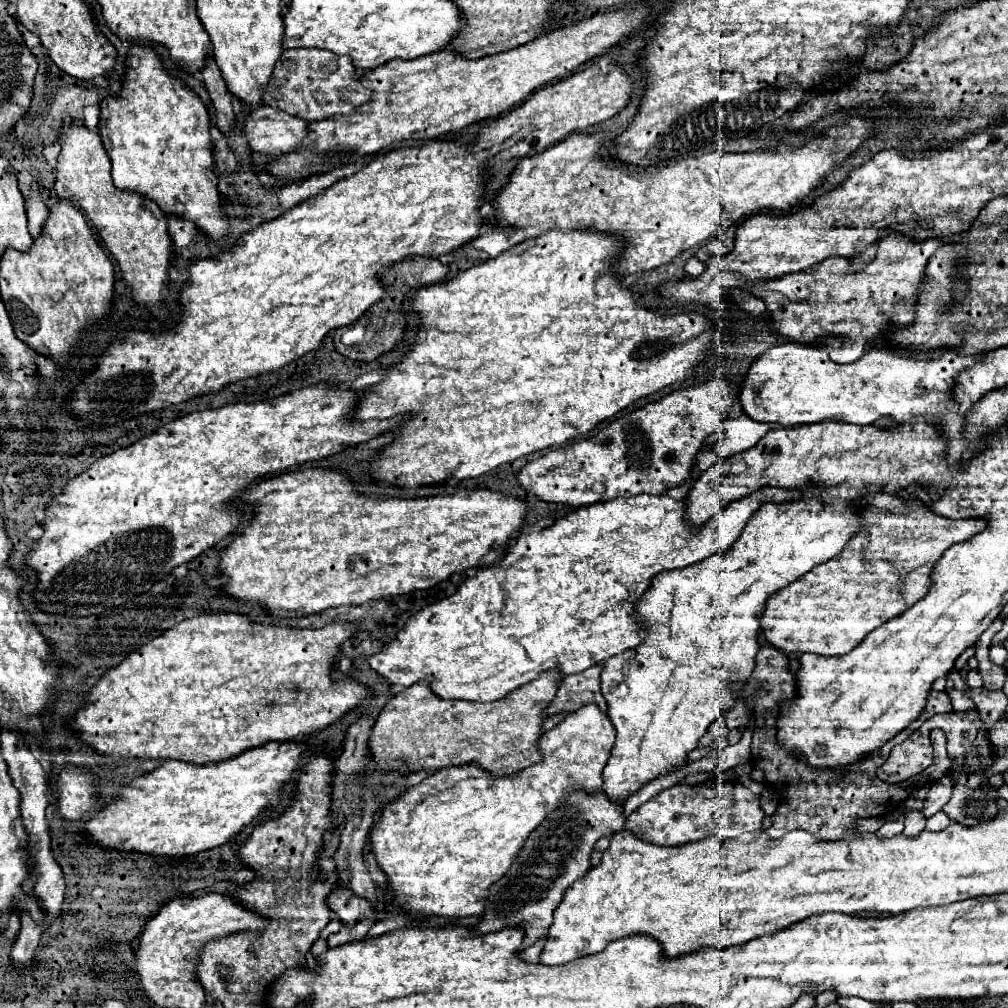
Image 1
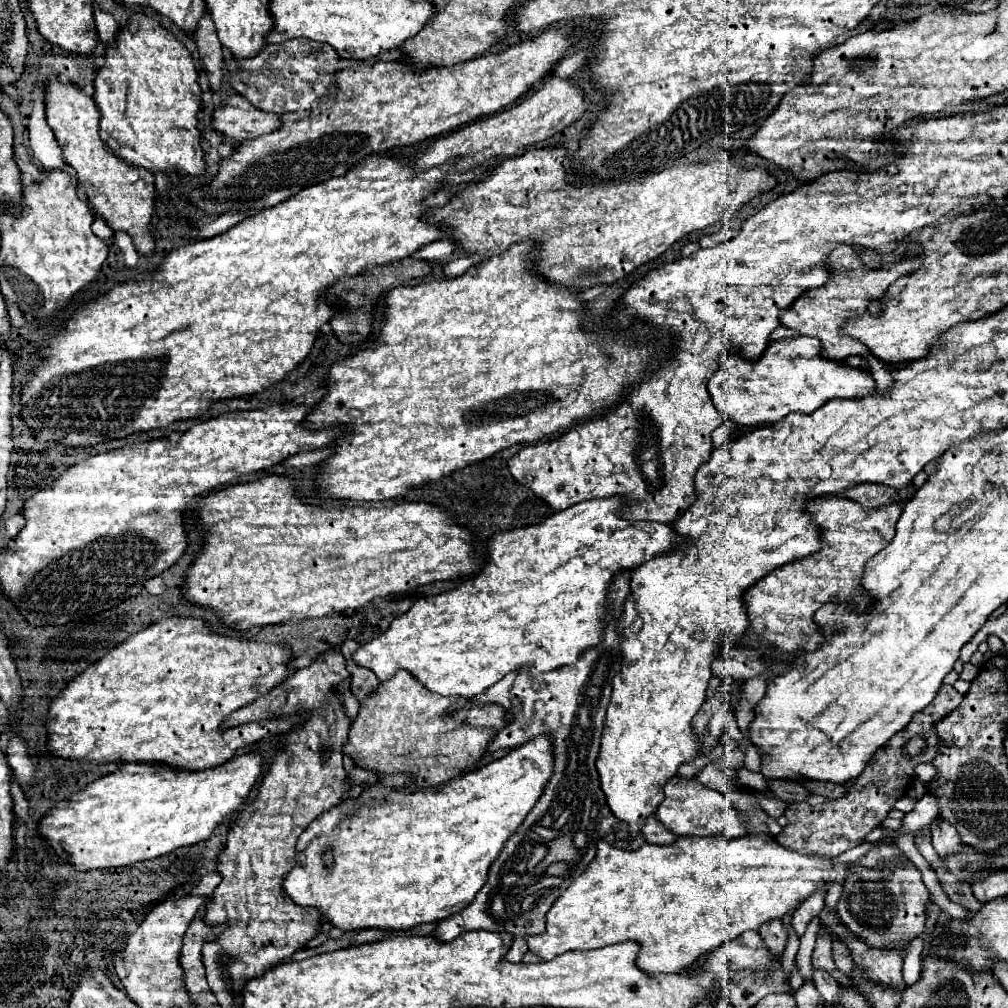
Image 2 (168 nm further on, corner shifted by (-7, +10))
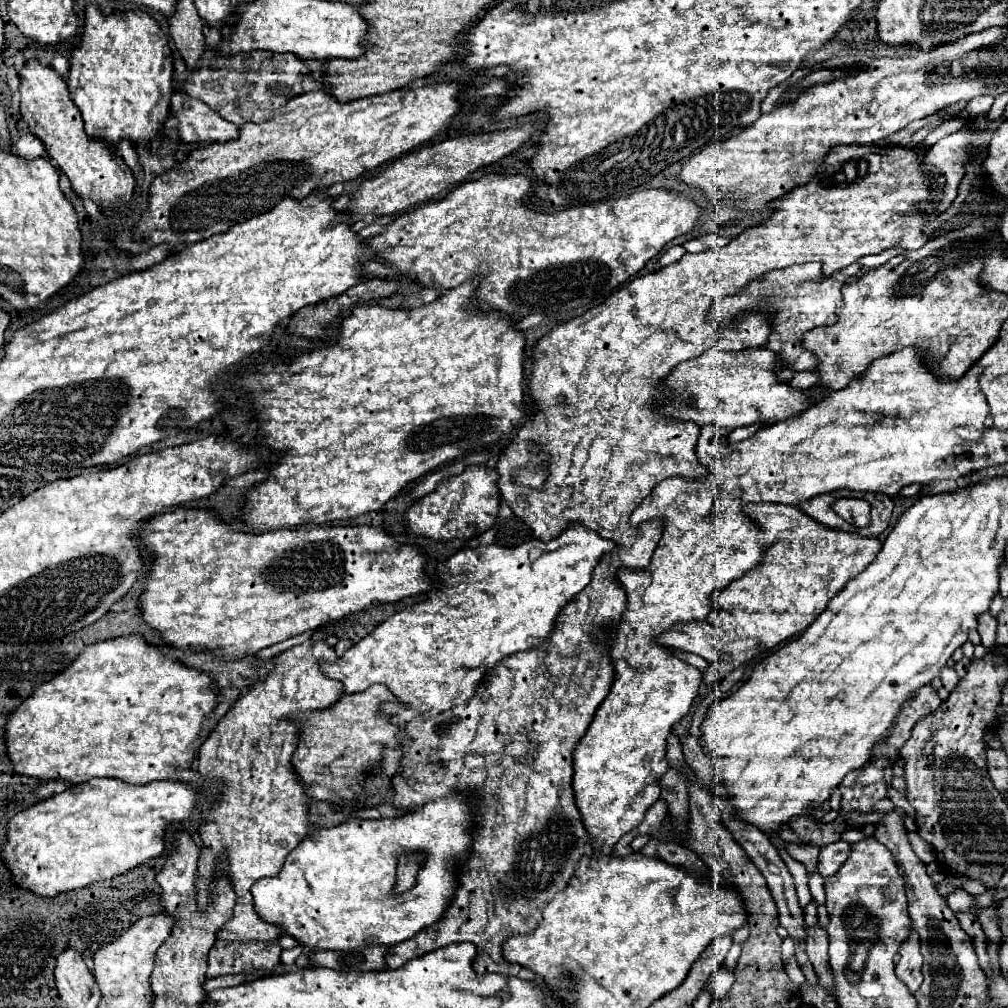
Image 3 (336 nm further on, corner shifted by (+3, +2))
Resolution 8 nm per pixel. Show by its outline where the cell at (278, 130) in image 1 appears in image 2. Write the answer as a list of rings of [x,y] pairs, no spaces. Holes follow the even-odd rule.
[[[231,95],[221,109],[213,113],[213,127],[235,141],[247,141],[281,127],[281,117],[277,113],[259,111],[243,95]]]

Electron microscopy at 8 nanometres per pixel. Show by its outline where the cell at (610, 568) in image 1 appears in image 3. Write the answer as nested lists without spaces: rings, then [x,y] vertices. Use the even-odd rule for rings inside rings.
[[[569,525],[557,539],[549,543],[531,539],[519,547],[481,545],[477,549],[461,549],[445,563],[438,564],[437,578],[441,582],[435,585],[437,587],[430,591],[426,600],[379,623],[367,637],[347,649],[335,663],[321,663],[323,671],[331,679],[341,681],[343,693],[365,691],[373,683],[387,685],[397,701],[407,705],[379,707],[381,715],[387,715],[395,725],[405,725],[415,717],[437,715],[457,703],[469,701],[475,695],[475,689],[481,683],[485,671],[497,663],[497,659],[543,643],[545,635],[553,631],[553,623],[561,607],[589,583],[597,559],[611,549],[613,543],[601,539],[595,531],[589,531],[581,525]]]

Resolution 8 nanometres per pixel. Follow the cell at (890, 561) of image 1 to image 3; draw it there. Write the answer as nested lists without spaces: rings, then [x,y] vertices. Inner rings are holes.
[[[757,503],[741,509],[765,535],[765,557],[763,561],[745,573],[741,579],[729,583],[713,601],[713,611],[705,621],[687,621],[675,623],[669,631],[657,637],[657,643],[671,649],[681,649],[687,653],[695,653],[705,657],[711,663],[711,653],[721,663],[743,663],[759,655],[759,649],[773,649],[781,641],[805,631],[819,613],[825,611],[831,597],[835,597],[843,583],[851,581],[861,573],[881,551],[881,543],[877,537],[859,537],[841,531],[829,531],[819,523],[813,523],[801,509],[795,505],[779,505],[779,503]]]

